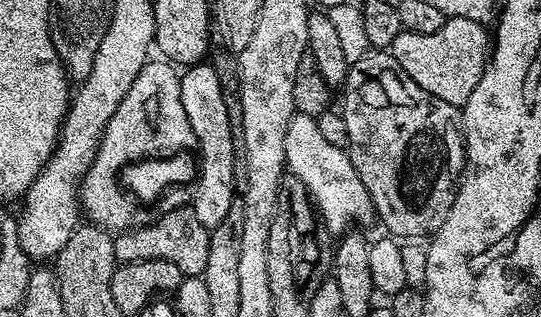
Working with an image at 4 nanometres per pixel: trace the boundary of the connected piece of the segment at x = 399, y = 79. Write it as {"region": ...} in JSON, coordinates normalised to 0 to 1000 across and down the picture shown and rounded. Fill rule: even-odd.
{"region":[[[695,155],[643,218],[636,246],[636,338],[640,420],[647,420],[643,492],[669,571],[677,609],[688,625],[693,688],[712,716],[719,744],[745,760],[758,748],[797,748],[824,697],[843,631],[843,593],[858,536],[858,432],[847,397],[845,341],[824,319],[791,300],[780,268],[758,256],[725,170]]]}

